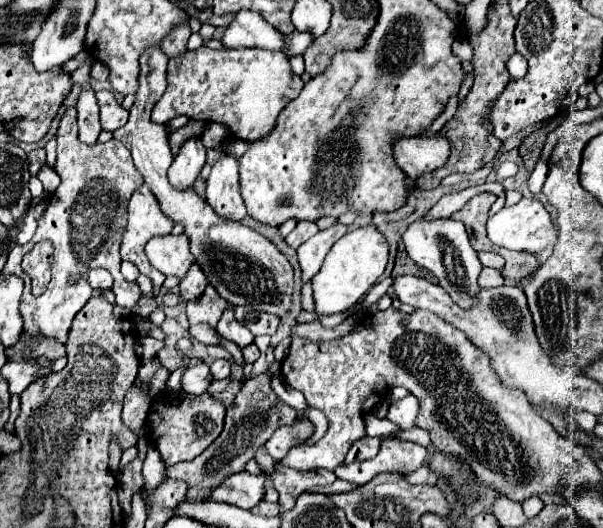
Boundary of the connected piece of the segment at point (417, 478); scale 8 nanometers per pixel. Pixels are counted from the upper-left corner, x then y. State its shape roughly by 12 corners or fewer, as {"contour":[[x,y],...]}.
{"contour":[[427,466],[407,474],[411,484],[433,484],[437,482]]}

